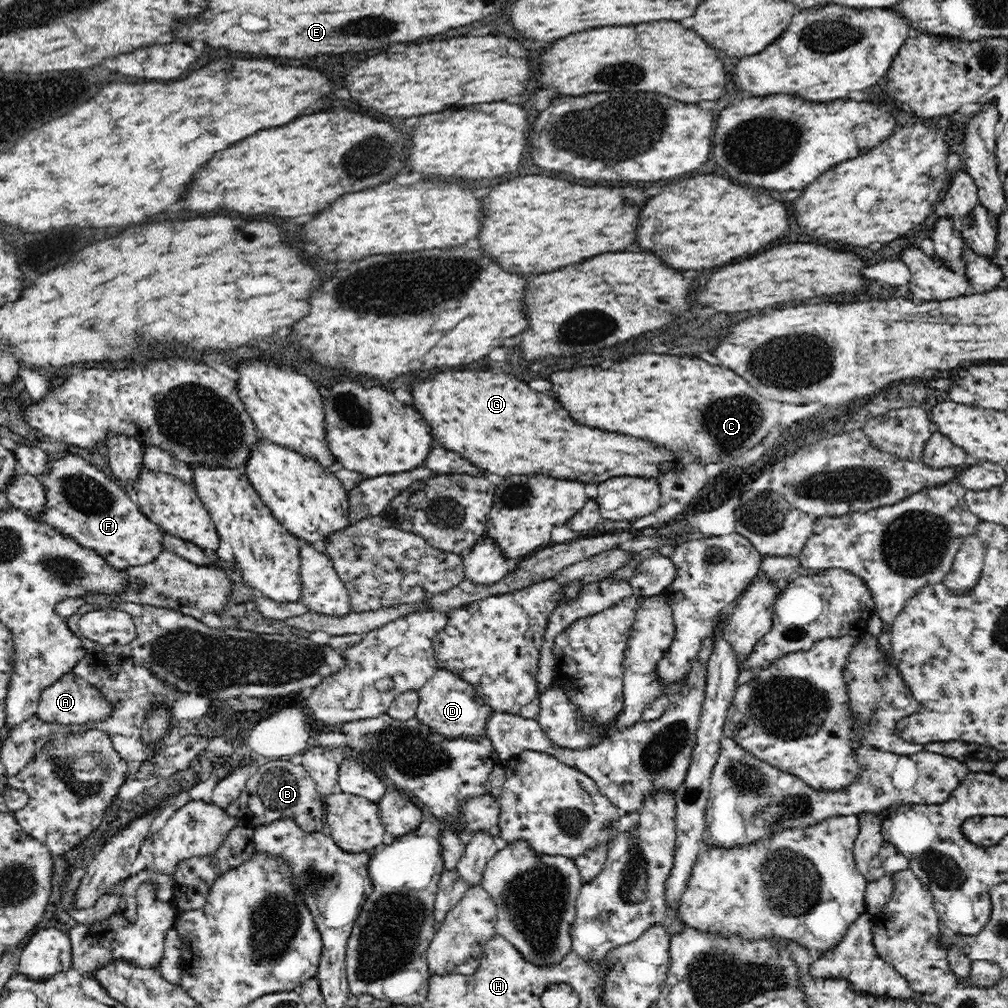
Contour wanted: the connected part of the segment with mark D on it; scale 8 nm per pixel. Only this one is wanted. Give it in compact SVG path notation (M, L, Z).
M438 669L420 688L419 697L418 719L445 736L483 734L493 712L493 708L482 700L472 684L446 669Z

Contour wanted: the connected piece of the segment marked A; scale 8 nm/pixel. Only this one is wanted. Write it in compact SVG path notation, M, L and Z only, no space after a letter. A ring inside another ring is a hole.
M75 673L66 674L54 682L40 697L37 714L44 722L62 723L64 725L87 723L106 719L111 706L88 682Z

